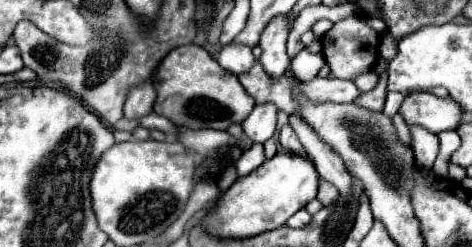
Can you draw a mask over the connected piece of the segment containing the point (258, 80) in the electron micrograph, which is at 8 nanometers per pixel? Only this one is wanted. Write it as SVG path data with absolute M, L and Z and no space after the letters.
M260 62L250 72L244 72L238 76L240 84L246 88L246 92L254 98L256 104L272 102L278 106L278 110L284 110L288 114L294 114L298 110L298 104L294 100L292 82L284 78L270 78L262 68Z

